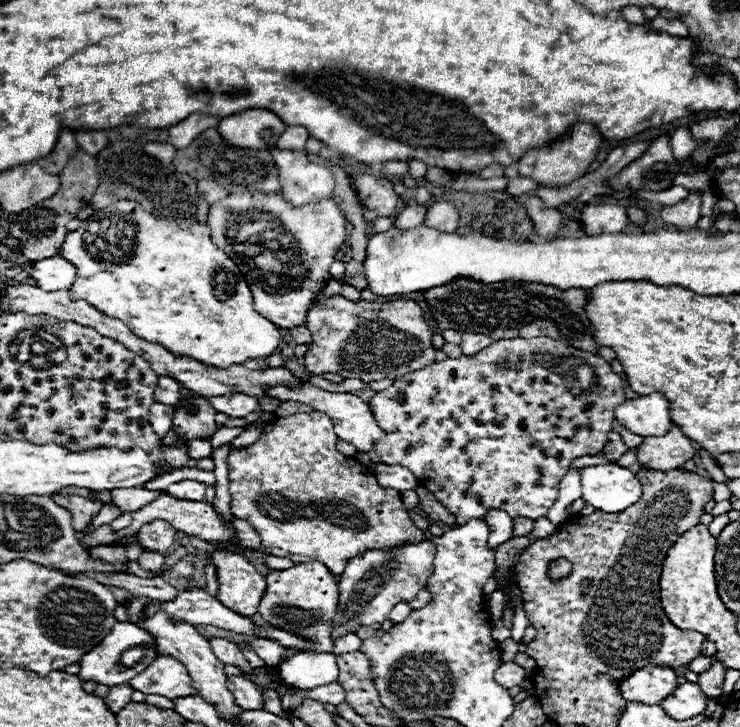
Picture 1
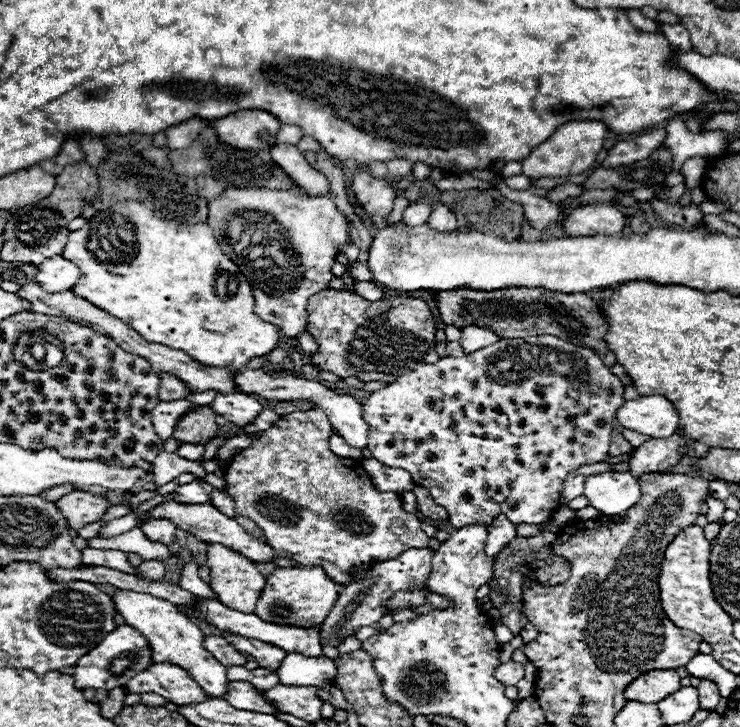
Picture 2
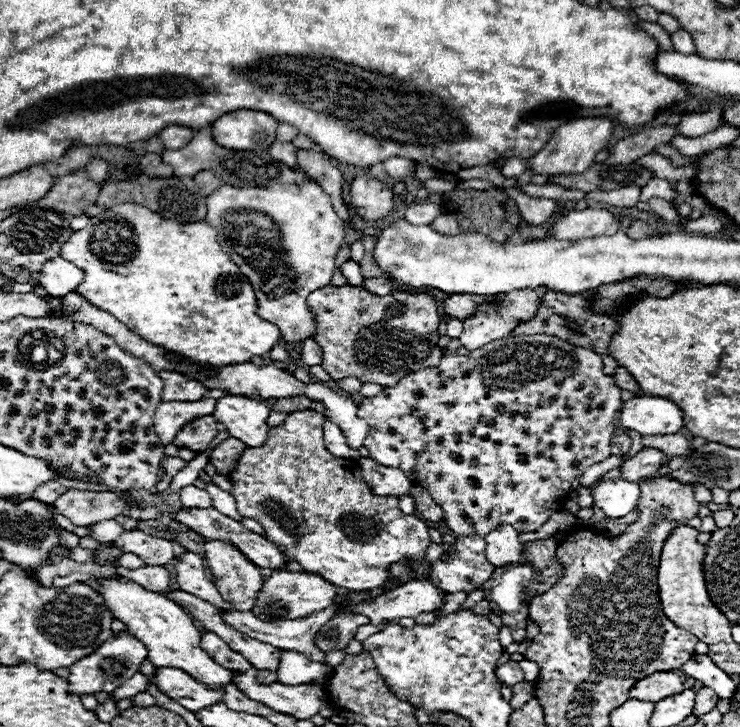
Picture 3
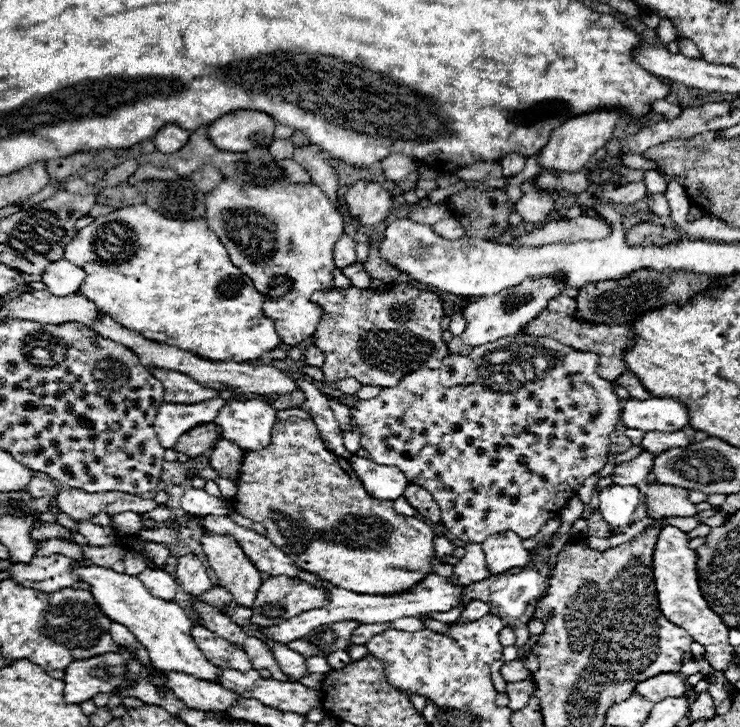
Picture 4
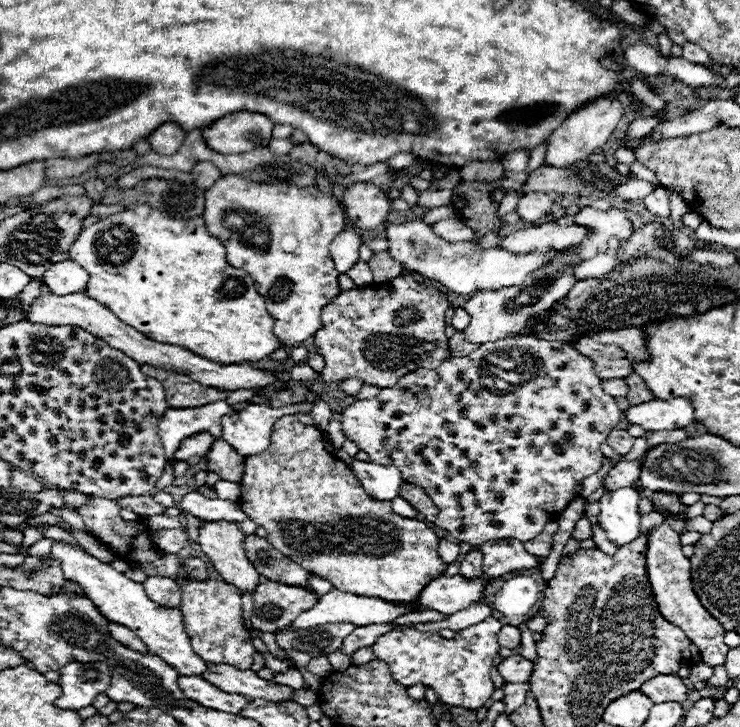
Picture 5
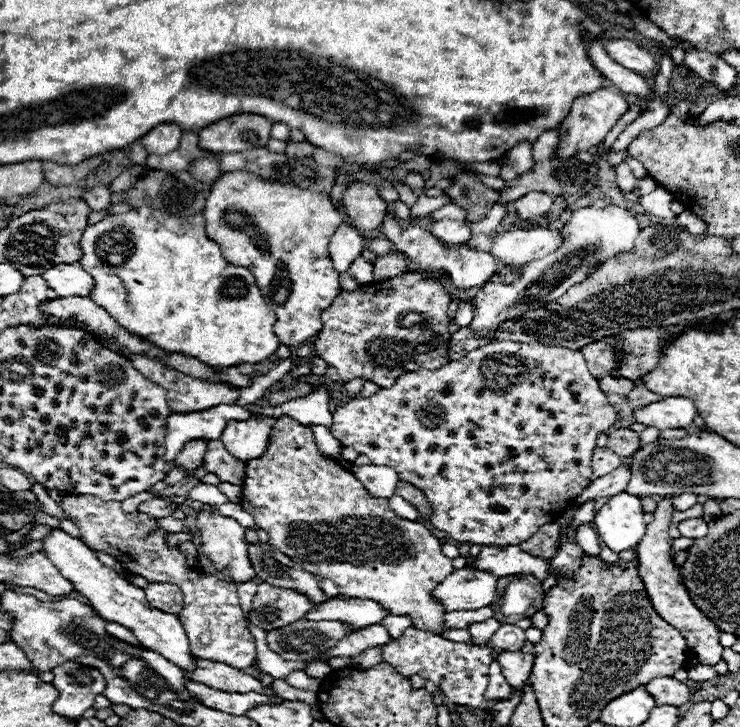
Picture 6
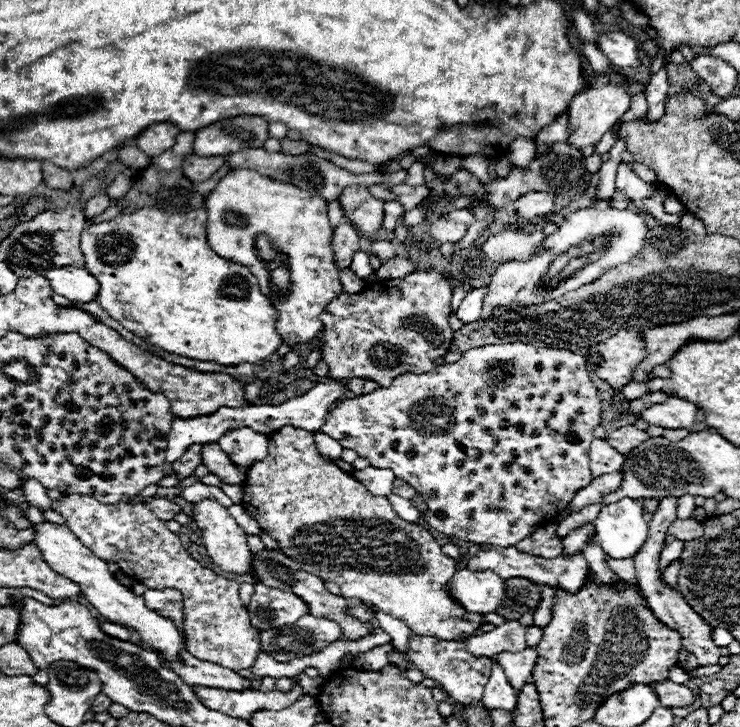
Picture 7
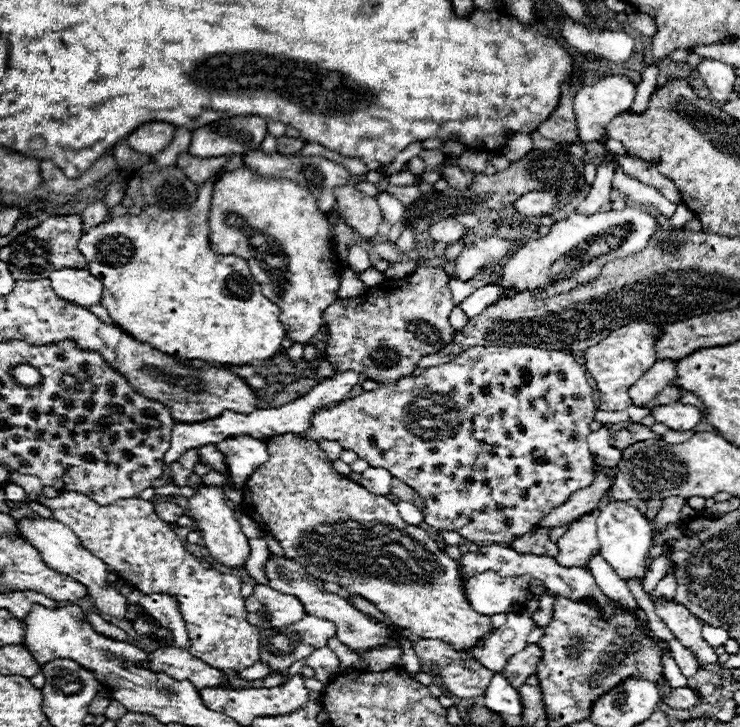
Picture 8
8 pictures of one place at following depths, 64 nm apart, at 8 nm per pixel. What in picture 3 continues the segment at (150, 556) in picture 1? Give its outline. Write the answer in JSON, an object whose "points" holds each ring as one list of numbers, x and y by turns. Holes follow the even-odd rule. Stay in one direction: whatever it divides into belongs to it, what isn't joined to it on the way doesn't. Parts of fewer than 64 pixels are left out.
{"points":[[122,566,115,568,120,576,140,582,146,590,152,590,152,592,158,592,158,594,168,594,172,590,170,572,164,566,144,566,144,568,138,568,138,570,126,570]]}

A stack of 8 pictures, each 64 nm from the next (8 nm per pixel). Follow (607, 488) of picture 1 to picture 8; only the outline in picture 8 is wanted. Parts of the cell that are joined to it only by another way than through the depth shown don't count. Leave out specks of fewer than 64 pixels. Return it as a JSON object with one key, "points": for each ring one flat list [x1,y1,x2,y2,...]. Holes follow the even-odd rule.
{"points":[[608,502,600,516,598,516,598,542,600,542,600,554,610,564,610,568,622,578,622,580,644,580,652,566,652,524,646,520,638,508,630,506,628,502]]}

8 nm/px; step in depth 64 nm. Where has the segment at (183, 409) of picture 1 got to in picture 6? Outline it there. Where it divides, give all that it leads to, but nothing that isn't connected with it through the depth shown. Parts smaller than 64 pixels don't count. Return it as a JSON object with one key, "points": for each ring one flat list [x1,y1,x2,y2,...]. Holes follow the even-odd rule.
{"points":[[188,442,188,446,184,446,180,458,176,458,174,466,182,468,184,472,192,472,198,466,202,466,204,452,206,452,206,442]]}

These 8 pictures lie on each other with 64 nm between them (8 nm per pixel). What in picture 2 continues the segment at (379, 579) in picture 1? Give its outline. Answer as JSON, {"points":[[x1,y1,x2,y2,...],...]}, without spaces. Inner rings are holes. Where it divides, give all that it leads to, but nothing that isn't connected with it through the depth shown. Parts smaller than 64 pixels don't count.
{"points":[[430,548,406,550,404,554,400,554,400,558,378,562,364,576,360,576,354,584,344,586,344,590,340,592,334,608,328,614,328,620,322,624,320,644,338,648,344,642,344,638,356,634,356,628,376,624,384,616,384,608,380,606,380,602,388,600,394,592,408,590,410,586,426,586,430,570,432,570,432,564,430,564,432,556,434,554,430,552]]}

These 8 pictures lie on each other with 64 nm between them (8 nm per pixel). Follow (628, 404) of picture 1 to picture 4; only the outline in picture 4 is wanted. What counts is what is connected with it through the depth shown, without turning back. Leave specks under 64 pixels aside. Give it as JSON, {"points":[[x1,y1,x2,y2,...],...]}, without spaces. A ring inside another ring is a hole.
{"points":[[674,398,628,400,622,410,622,422,626,428,638,428,642,432,674,432,688,426,690,414,688,408]]}

